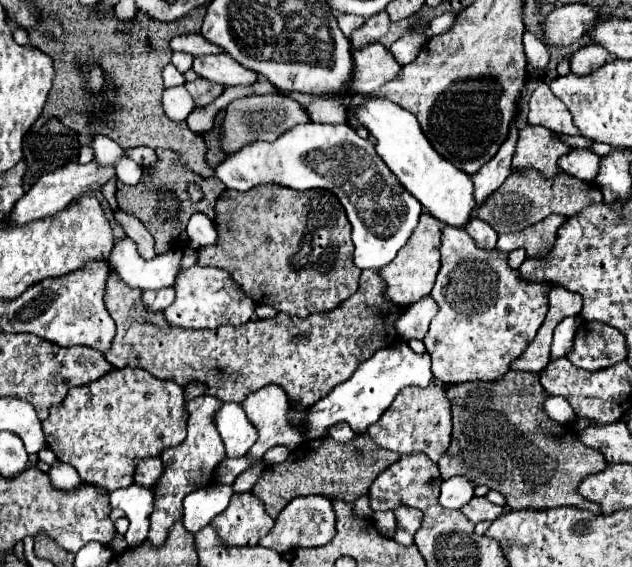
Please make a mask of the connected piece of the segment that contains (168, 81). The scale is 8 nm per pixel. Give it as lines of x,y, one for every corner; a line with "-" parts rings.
167,64
163,68
163,82
165,82
165,88
169,88
169,86
179,86
185,80
183,80
183,74
173,64

